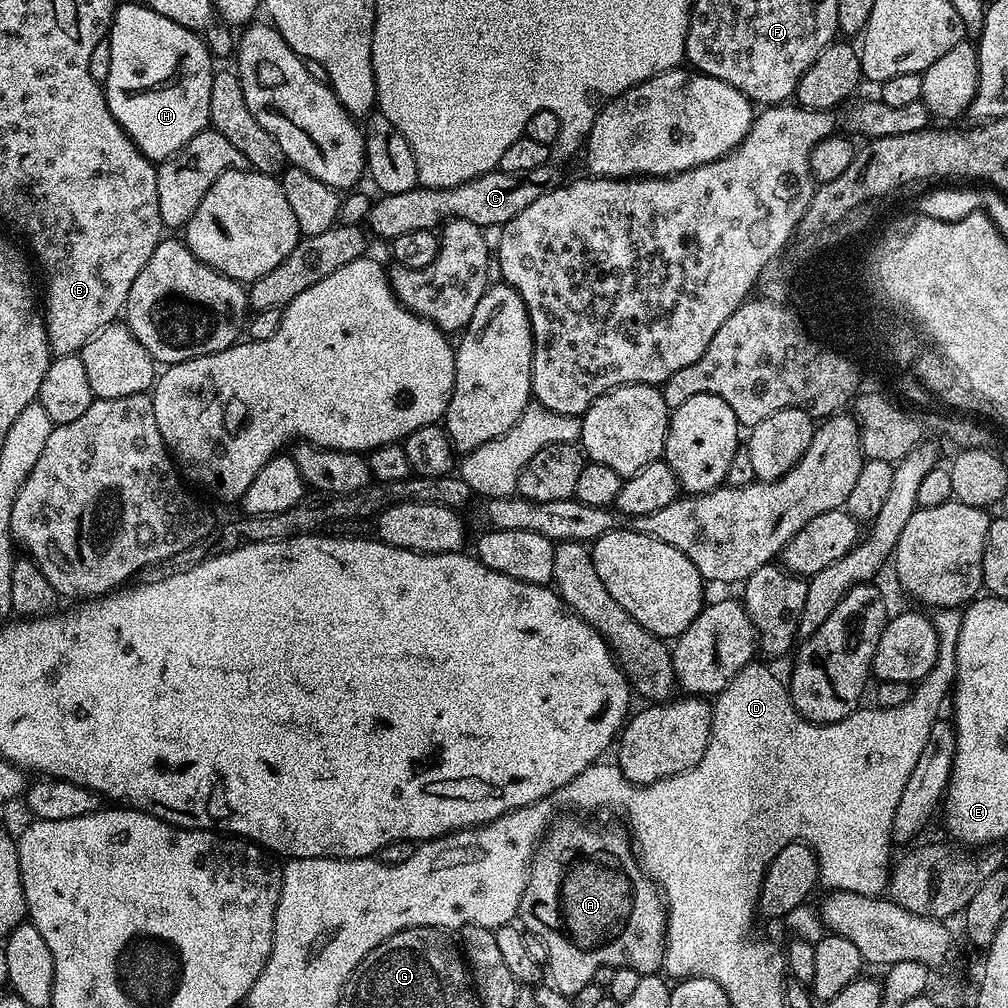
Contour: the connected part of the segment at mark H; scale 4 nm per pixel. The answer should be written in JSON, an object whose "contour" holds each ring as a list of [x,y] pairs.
{"contour":[[[121,3],[112,16],[112,27],[106,39],[110,46],[110,74],[102,84],[104,97],[108,100],[110,114],[114,114],[124,133],[144,157],[153,162],[170,158],[182,150],[194,134],[209,127],[214,57],[201,33],[178,26],[178,22],[170,22],[170,18],[162,18],[162,14],[148,7],[147,3]]]}

